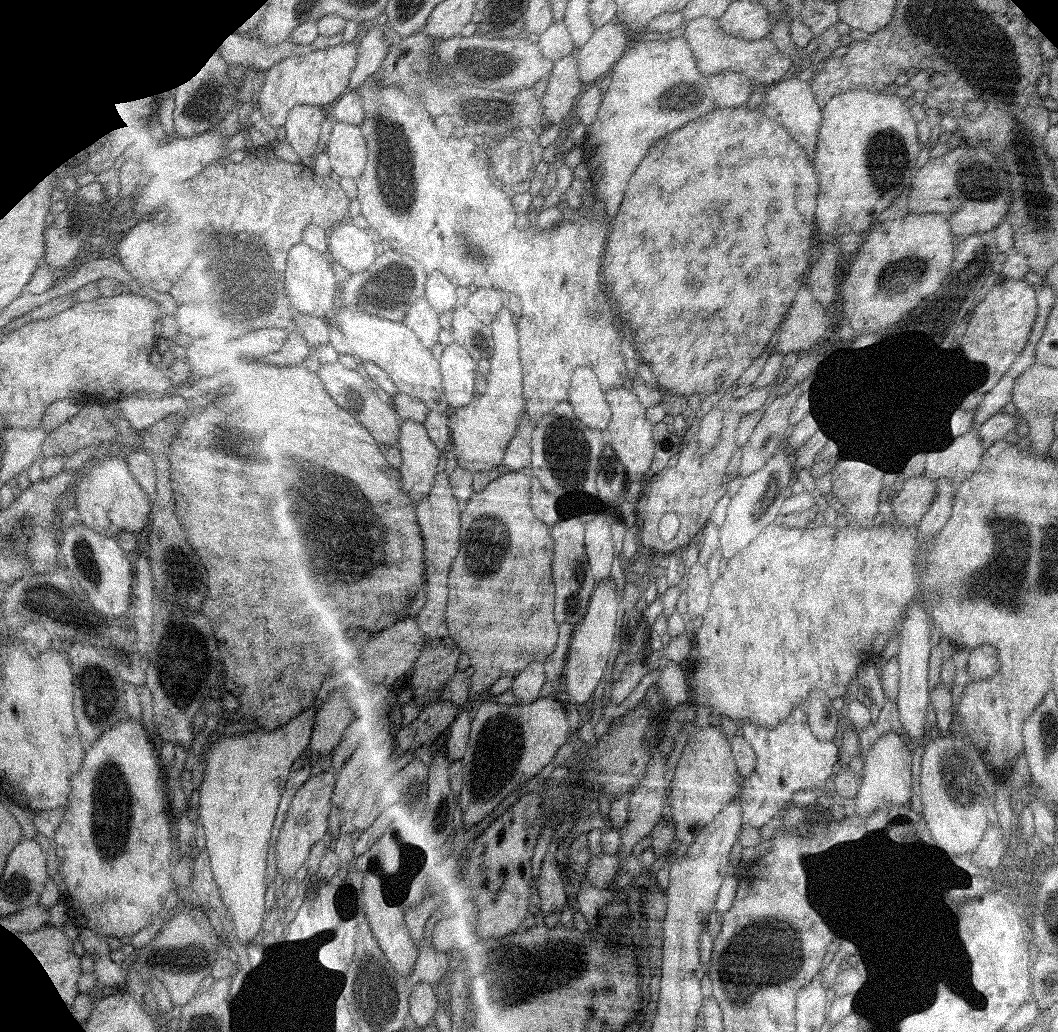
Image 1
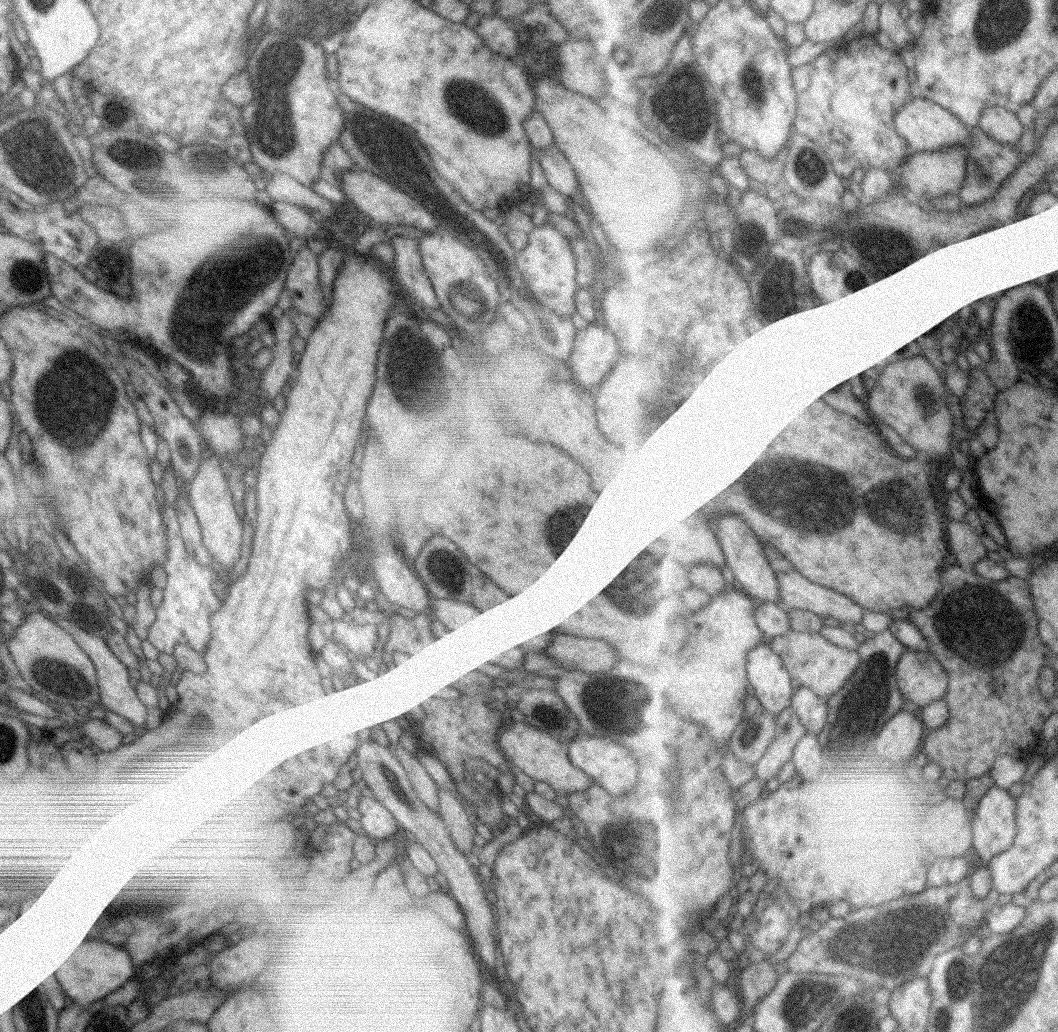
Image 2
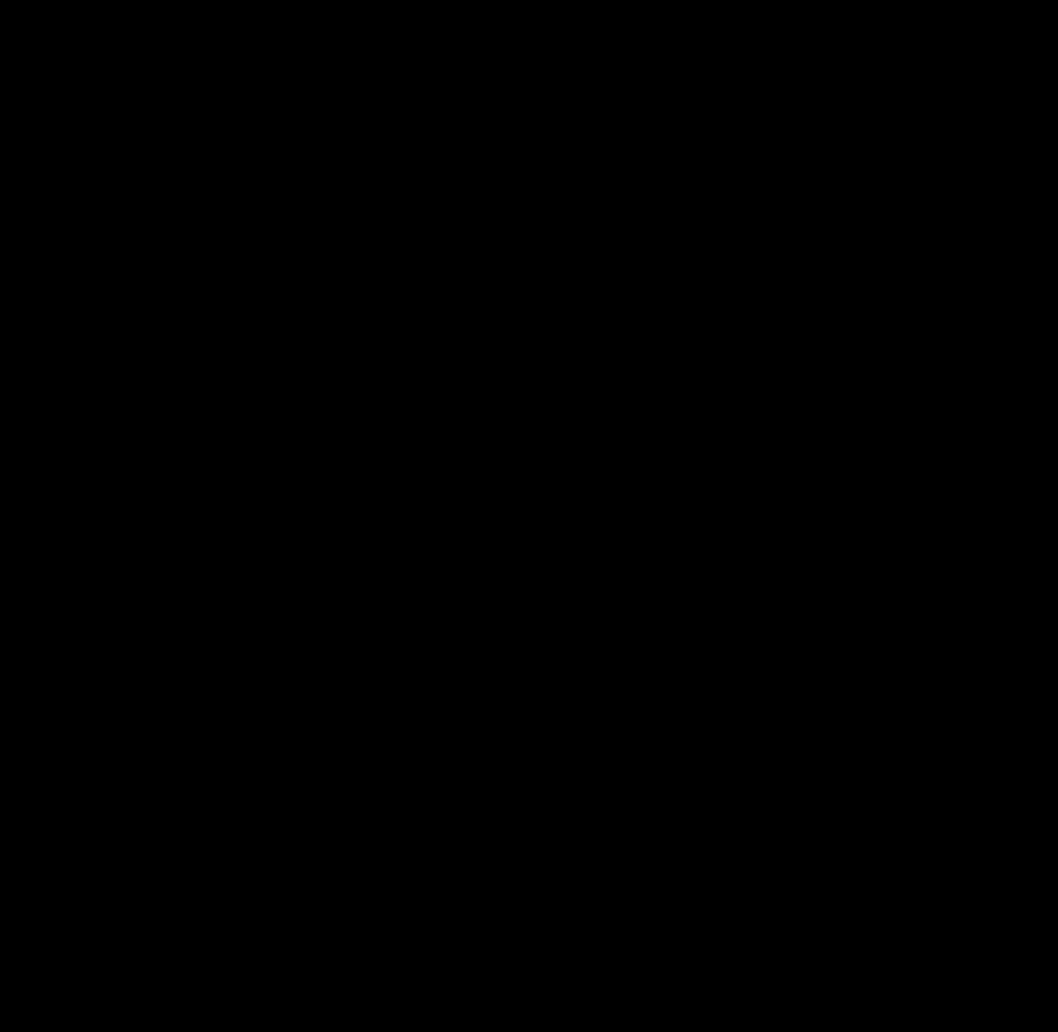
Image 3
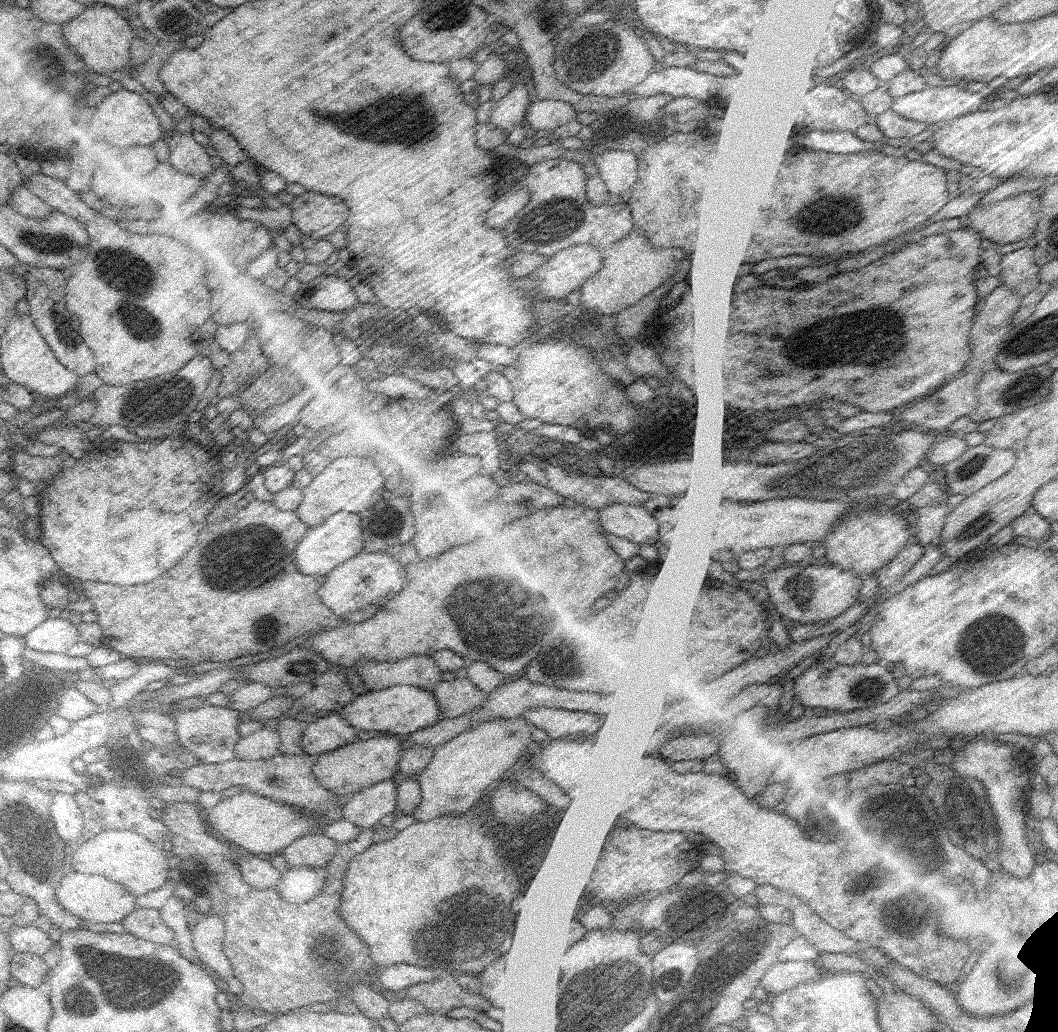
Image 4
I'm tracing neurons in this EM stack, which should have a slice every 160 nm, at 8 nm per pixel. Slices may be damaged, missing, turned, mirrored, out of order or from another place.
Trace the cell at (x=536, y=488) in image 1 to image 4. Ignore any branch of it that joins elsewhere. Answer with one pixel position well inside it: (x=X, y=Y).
(x=436, y=529)

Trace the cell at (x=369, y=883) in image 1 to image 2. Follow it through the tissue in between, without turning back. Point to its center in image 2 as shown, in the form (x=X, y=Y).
(x=383, y=205)

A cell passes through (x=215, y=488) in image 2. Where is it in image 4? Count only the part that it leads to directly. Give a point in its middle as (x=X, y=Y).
(x=629, y=271)

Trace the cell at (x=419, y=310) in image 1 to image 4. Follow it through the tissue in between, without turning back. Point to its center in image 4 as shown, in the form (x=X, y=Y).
(x=329, y=732)

